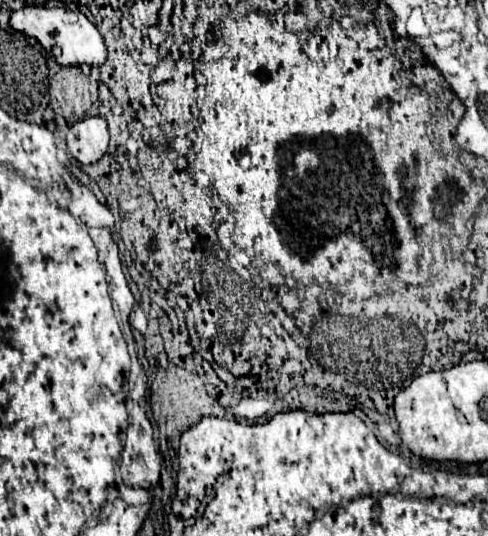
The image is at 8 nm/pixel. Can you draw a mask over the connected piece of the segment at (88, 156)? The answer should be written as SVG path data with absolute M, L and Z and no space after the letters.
M90 116L68 130L68 150L80 164L98 162L108 148L108 126L102 116Z

